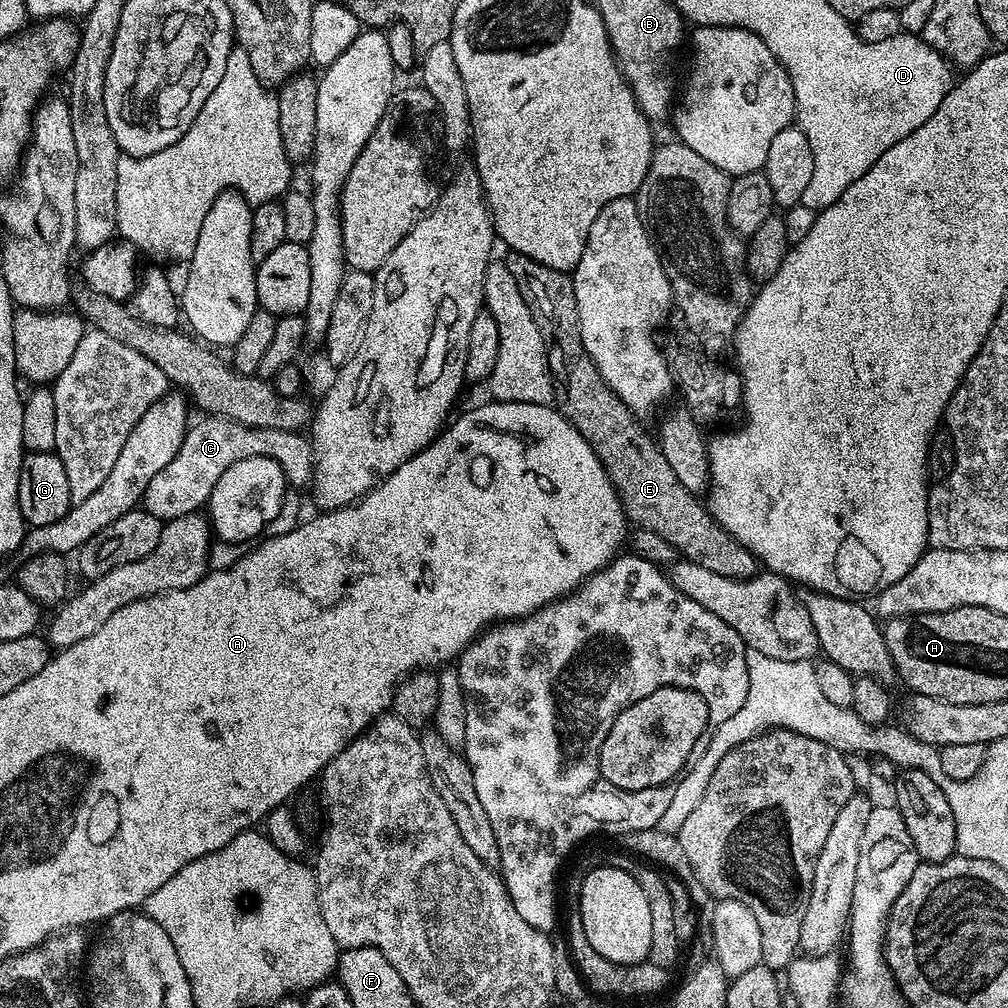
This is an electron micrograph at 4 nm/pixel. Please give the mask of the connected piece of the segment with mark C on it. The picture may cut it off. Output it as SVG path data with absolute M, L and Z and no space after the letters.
M205 415L191 425L184 435L182 446L174 459L164 469L158 470L154 478L150 478L150 486L146 486L142 501L143 511L154 514L161 522L174 518L182 518L191 512L200 512L207 505L214 486L218 486L218 478L234 462L242 462L246 458L265 456L274 458L282 466L285 481L289 485L312 483L312 441L300 432L286 430L270 430L269 428L251 428L228 420L225 416Z

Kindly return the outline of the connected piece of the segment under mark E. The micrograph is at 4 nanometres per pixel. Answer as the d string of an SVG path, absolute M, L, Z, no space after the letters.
M509 251L506 263L510 274L518 282L518 290L522 290L522 298L526 306L530 306L530 314L534 314L534 322L538 322L538 330L542 334L544 343L548 345L548 365L554 377L556 386L555 403L560 413L569 420L590 442L594 454L602 462L607 470L612 485L620 496L624 507L624 514L633 525L641 524L648 532L653 532L660 540L665 540L672 548L680 551L683 559L694 562L698 566L706 566L706 570L714 570L714 574L722 574L726 578L735 580L749 580L757 575L758 561L742 542L738 542L733 536L713 518L711 511L699 504L697 497L674 475L670 470L670 462L662 454L659 443L648 437L648 432L643 428L637 415L625 406L620 396L602 378L598 366L590 358L586 346L582 342L580 323L578 322L578 302L574 298L574 286L569 273L559 272L550 266L542 266L542 262L534 262L534 258L526 258L526 254L518 254Z

